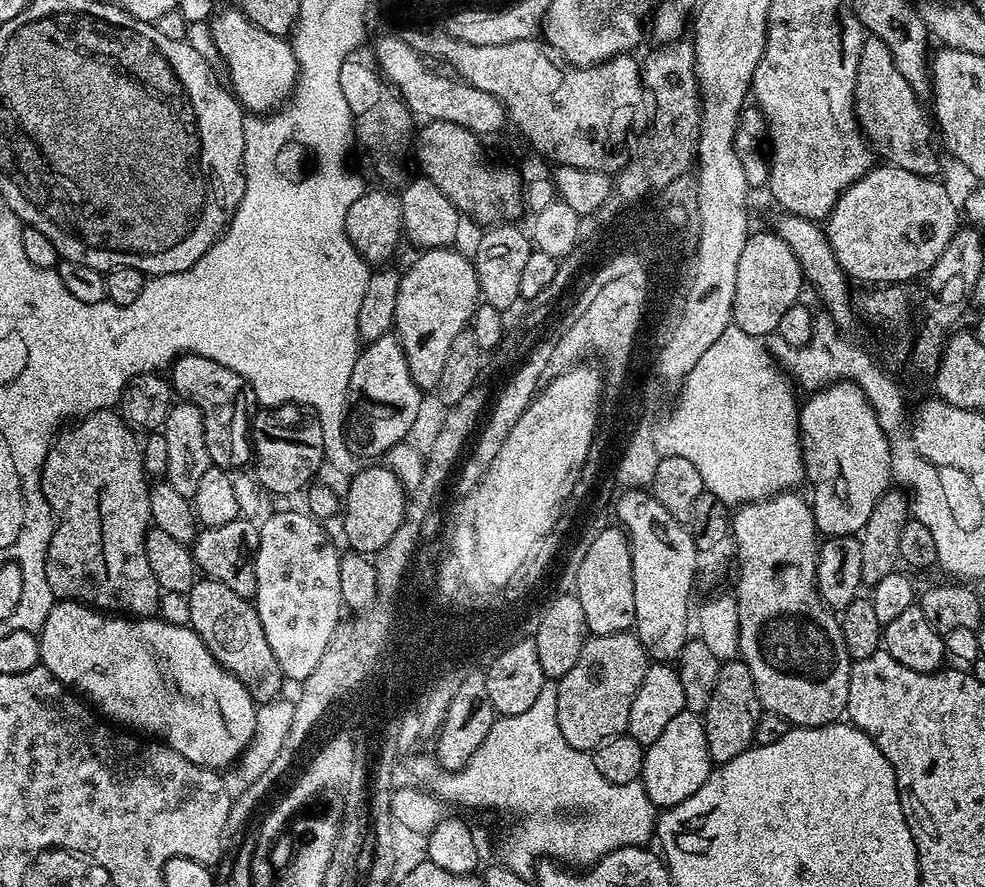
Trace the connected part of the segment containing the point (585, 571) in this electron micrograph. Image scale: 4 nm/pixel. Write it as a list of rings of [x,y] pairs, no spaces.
[[[619,526],[601,530],[591,542],[586,556],[578,566],[574,595],[582,602],[586,626],[594,636],[627,632],[635,625],[638,613],[634,610],[634,566],[630,562],[628,533]]]

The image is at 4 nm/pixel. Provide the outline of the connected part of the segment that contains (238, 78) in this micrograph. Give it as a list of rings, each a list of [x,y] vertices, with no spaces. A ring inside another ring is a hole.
[[[236,6],[225,12],[217,11],[210,27],[216,52],[228,67],[227,83],[241,105],[252,114],[268,114],[279,109],[296,87],[298,69],[291,43],[285,37],[262,30]]]

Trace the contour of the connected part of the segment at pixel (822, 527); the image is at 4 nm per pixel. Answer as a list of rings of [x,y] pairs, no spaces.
[[[849,380],[829,384],[827,388],[813,391],[809,396],[812,397],[805,404],[803,401],[799,405],[800,449],[804,451],[806,484],[812,487],[810,503],[816,519],[816,530],[825,537],[855,536],[866,526],[866,518],[870,518],[870,510],[874,510],[878,498],[882,498],[889,491],[888,439],[882,426],[878,426],[876,411],[866,394]]]

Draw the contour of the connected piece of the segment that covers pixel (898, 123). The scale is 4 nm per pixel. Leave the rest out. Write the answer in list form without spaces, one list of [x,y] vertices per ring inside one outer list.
[[[869,35],[858,58],[856,123],[862,132],[864,128],[863,135],[874,145],[875,155],[877,152],[881,161],[890,163],[895,168],[910,170],[910,174],[935,177],[936,152],[928,145],[932,140],[932,132],[934,136],[934,128],[929,113],[926,108],[924,113],[920,104],[923,104],[921,97],[917,96],[910,82],[898,74],[898,66],[894,66],[894,58],[886,47],[886,42]]]

